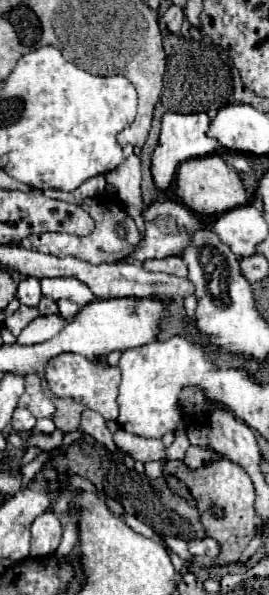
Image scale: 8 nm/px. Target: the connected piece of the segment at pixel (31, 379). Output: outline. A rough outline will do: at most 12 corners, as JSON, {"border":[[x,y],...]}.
{"border":[[36,373],[28,374],[18,406],[35,418],[51,418],[55,404]]}

